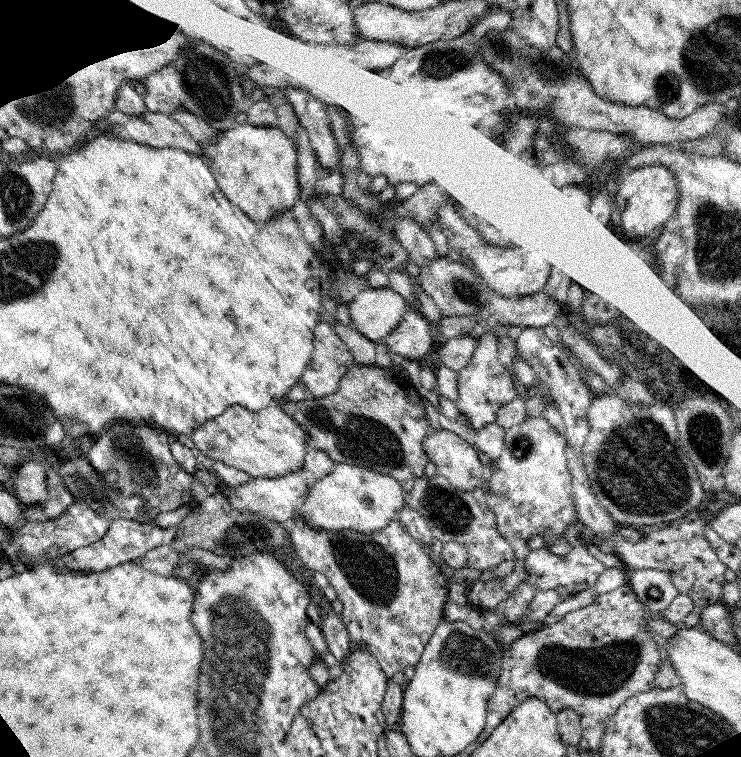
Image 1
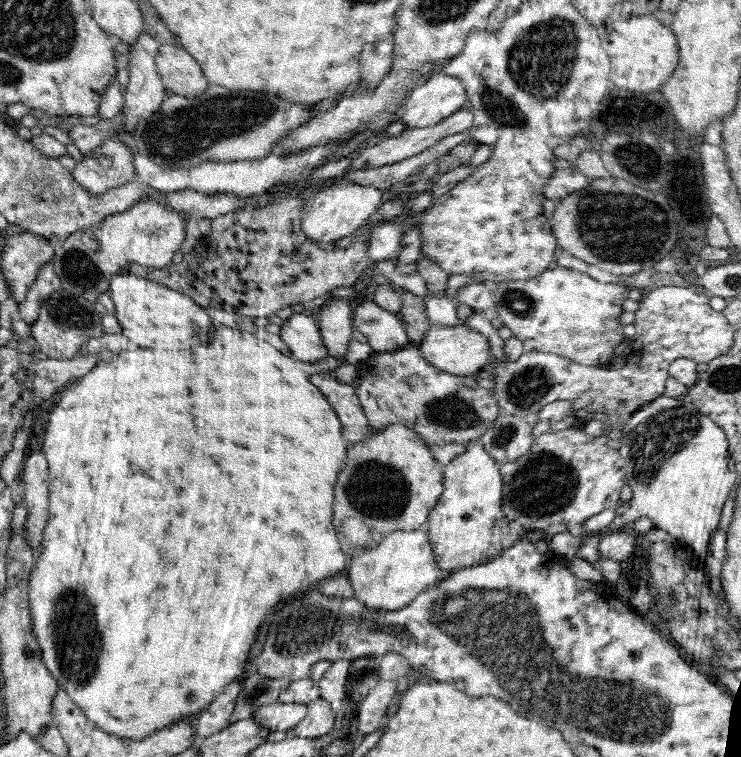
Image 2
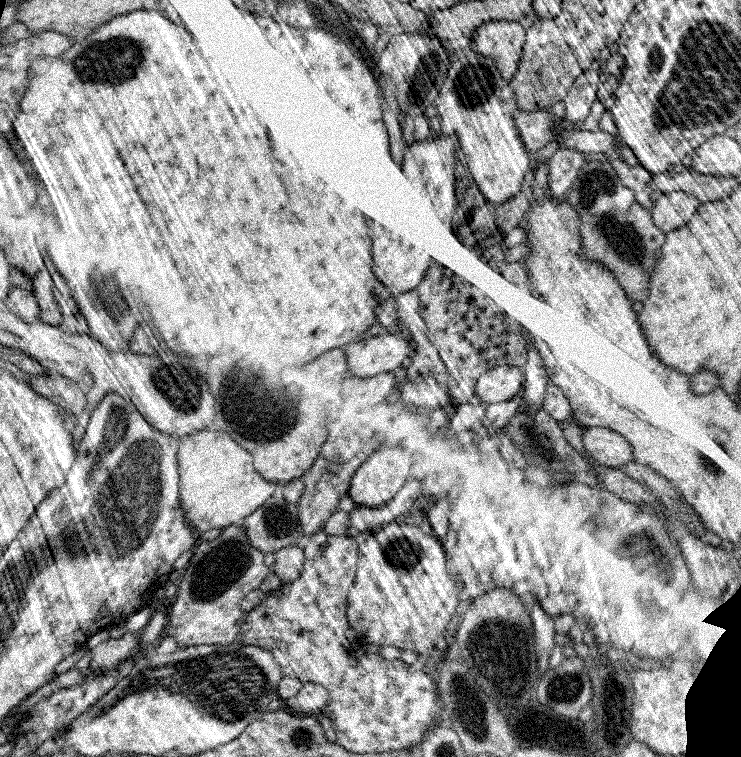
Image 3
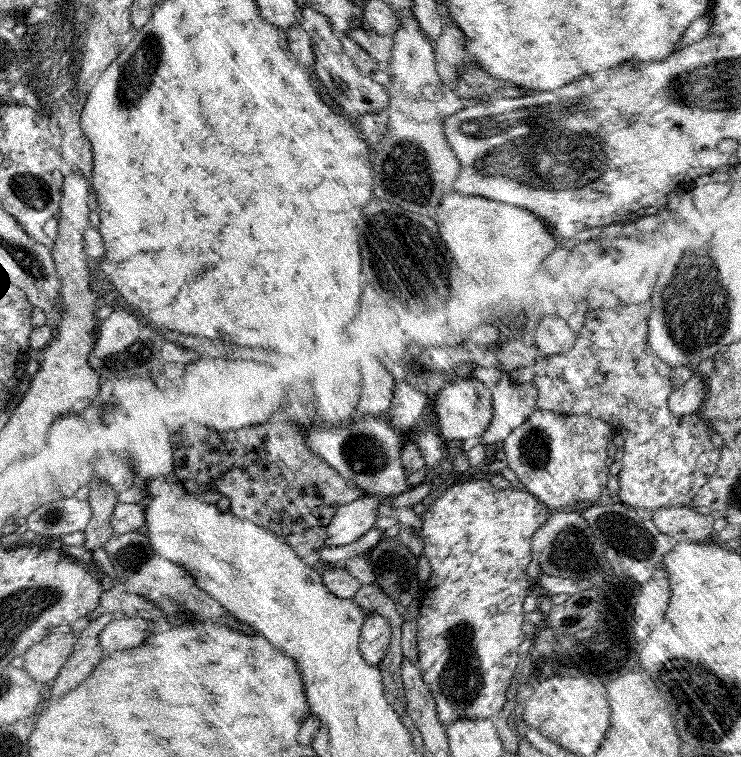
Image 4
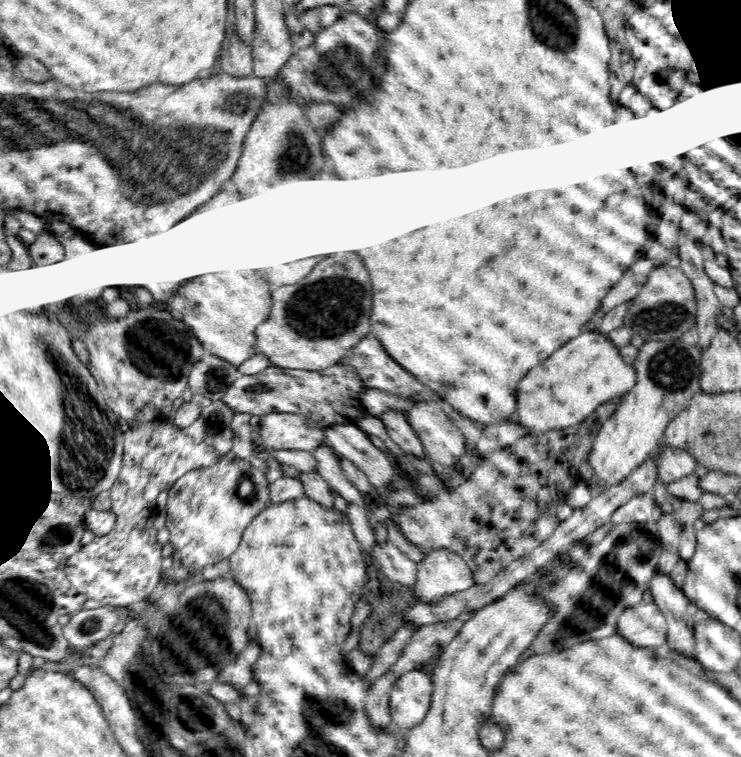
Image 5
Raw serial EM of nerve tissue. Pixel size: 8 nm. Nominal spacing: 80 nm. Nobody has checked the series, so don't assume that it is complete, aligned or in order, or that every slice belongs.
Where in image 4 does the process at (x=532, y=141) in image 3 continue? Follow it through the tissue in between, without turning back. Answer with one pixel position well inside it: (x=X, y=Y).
(x=108, y=467)

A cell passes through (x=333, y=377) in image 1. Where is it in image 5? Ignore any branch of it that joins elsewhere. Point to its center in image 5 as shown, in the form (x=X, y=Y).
(x=380, y=372)

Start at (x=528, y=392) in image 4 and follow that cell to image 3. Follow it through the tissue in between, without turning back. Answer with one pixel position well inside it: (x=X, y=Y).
(x=363, y=517)

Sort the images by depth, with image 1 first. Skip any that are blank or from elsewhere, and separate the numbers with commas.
1, 2, 5, 3, 4

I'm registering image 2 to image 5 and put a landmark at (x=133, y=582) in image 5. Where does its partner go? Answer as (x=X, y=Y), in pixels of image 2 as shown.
(x=681, y=310)

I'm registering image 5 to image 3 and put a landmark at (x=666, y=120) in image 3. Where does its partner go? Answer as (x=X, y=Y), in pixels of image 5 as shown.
(x=726, y=575)

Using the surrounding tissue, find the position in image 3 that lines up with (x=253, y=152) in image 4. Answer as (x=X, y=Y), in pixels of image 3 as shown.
(x=166, y=220)

